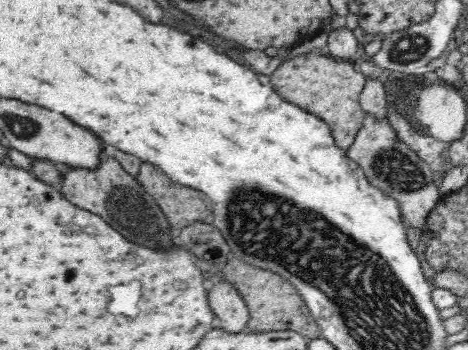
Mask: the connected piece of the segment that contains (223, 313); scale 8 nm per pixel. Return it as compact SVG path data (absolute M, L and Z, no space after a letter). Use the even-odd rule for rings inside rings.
M223 279L210 289L210 305L226 331L236 333L246 328L249 310L232 282Z

